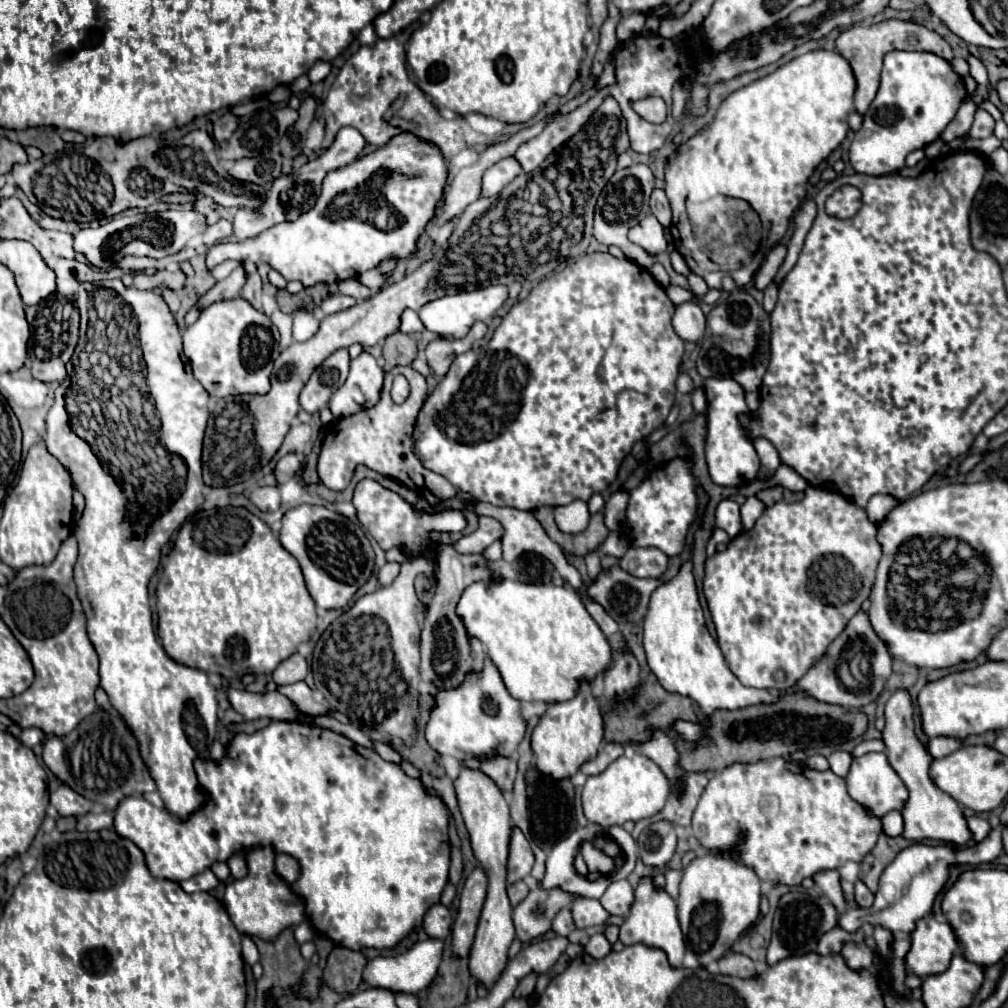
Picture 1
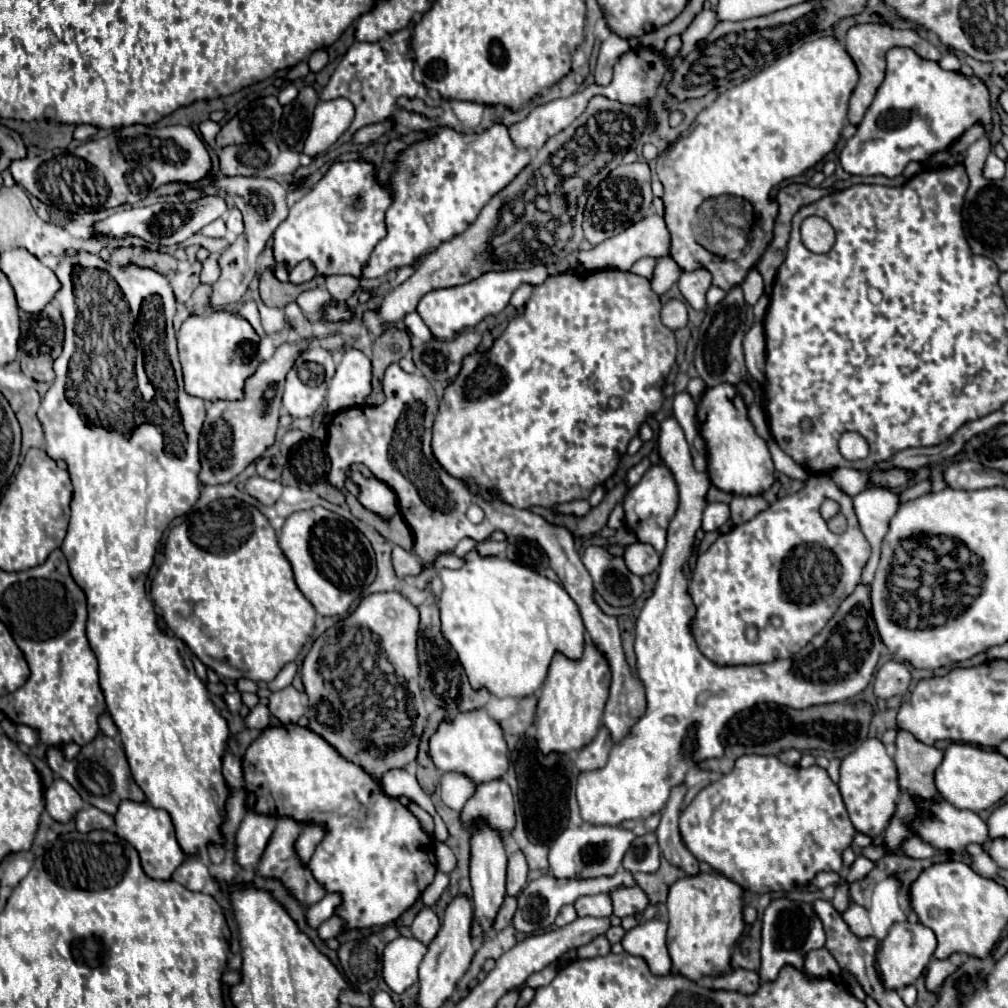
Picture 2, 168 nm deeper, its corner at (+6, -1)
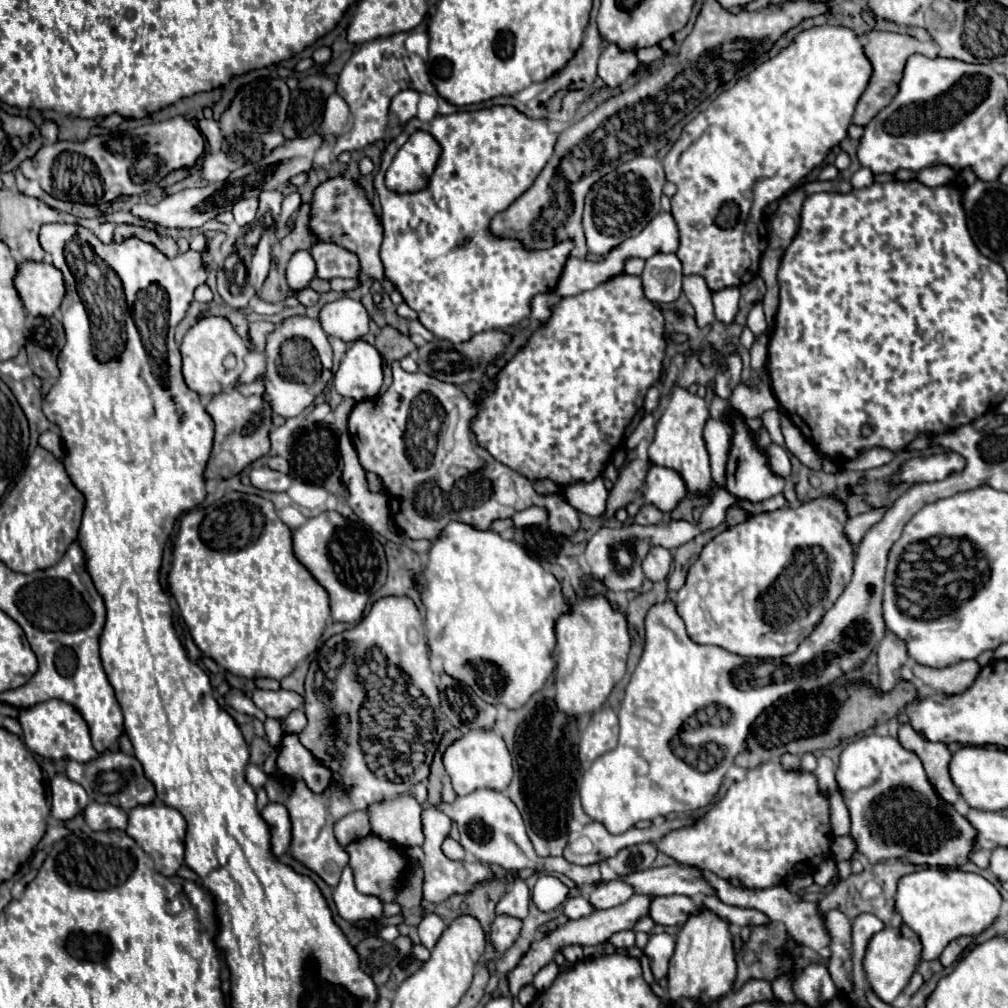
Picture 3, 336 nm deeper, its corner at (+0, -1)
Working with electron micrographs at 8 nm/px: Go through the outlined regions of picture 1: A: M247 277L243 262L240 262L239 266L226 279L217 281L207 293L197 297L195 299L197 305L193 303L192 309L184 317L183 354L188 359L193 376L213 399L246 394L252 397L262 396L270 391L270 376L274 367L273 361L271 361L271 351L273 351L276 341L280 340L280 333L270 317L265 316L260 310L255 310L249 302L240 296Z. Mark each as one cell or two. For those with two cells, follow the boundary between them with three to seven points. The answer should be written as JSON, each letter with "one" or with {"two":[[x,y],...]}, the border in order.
{"A":{"two":[[239,296],[229,300],[212,302],[191,324],[185,327]]}}

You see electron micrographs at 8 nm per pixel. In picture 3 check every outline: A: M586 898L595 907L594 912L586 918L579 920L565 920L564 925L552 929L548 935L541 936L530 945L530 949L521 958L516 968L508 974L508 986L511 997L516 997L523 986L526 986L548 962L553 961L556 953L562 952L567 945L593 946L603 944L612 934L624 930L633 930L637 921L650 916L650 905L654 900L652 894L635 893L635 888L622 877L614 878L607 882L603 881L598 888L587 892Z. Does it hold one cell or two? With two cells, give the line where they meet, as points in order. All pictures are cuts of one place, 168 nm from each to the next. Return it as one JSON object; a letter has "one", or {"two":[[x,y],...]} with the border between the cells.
{"A":{"two":[[636,893],[633,893],[625,901],[613,907],[595,909]]}}

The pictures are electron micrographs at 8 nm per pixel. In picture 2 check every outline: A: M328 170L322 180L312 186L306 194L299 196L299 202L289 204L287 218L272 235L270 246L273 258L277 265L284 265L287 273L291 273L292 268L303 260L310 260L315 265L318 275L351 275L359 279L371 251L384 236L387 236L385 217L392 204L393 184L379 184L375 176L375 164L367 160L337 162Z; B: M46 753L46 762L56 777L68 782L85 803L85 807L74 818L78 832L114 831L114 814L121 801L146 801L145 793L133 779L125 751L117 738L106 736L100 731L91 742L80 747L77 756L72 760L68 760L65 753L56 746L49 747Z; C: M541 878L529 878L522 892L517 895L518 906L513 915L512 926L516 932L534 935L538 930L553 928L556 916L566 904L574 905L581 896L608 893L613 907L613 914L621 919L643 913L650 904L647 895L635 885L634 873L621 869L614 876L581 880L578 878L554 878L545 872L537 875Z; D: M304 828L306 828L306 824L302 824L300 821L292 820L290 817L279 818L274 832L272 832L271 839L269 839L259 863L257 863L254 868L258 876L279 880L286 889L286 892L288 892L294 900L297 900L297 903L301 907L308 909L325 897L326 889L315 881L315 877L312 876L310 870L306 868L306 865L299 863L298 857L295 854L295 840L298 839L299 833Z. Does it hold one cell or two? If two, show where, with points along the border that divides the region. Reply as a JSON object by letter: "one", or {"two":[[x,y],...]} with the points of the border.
{"A":"one","B":{"two":[[85,804],[97,807],[113,816]]},"C":{"two":[[634,886],[615,887],[607,892]]},"D":"one"}

